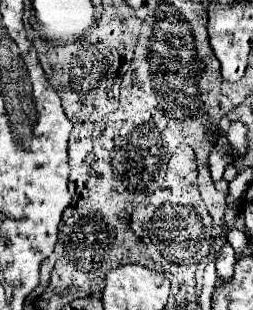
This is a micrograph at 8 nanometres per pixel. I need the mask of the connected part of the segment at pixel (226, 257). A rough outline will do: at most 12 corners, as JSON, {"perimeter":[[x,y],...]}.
{"perimeter":[[225,242],[217,256],[217,278],[233,278],[235,252]]}

